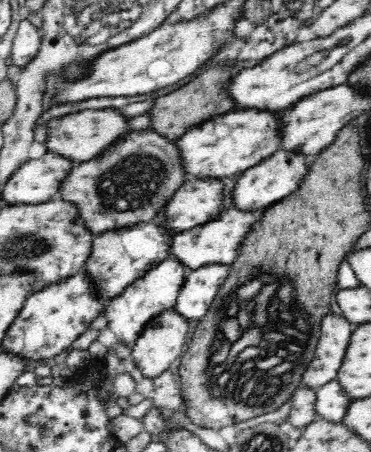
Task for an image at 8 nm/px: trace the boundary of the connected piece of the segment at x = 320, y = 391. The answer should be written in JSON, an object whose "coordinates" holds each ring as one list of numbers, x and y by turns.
{"coordinates":[[338,379,316,389,316,397,317,416,331,422,343,422,353,401,352,395]]}

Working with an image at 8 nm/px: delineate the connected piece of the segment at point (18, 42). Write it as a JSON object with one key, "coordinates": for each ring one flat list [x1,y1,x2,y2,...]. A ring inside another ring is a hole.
{"coordinates":[[26,18,19,22,11,46,10,58,12,64,18,67,24,67,30,62,40,50,41,33,40,30]]}

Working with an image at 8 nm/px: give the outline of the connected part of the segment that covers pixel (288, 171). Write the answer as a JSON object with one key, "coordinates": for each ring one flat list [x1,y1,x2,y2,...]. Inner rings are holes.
{"coordinates":[[278,150,261,164,247,169,232,188,234,208,239,210,266,209,296,192,310,173,315,156,296,150]]}

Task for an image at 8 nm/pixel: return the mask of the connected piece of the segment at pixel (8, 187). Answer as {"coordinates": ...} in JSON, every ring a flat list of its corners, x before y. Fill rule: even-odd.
{"coordinates":[[47,151,42,158,30,160,4,184,2,197,8,205,36,205,50,202,52,196,60,190,60,184,70,176,74,162,62,154]]}

